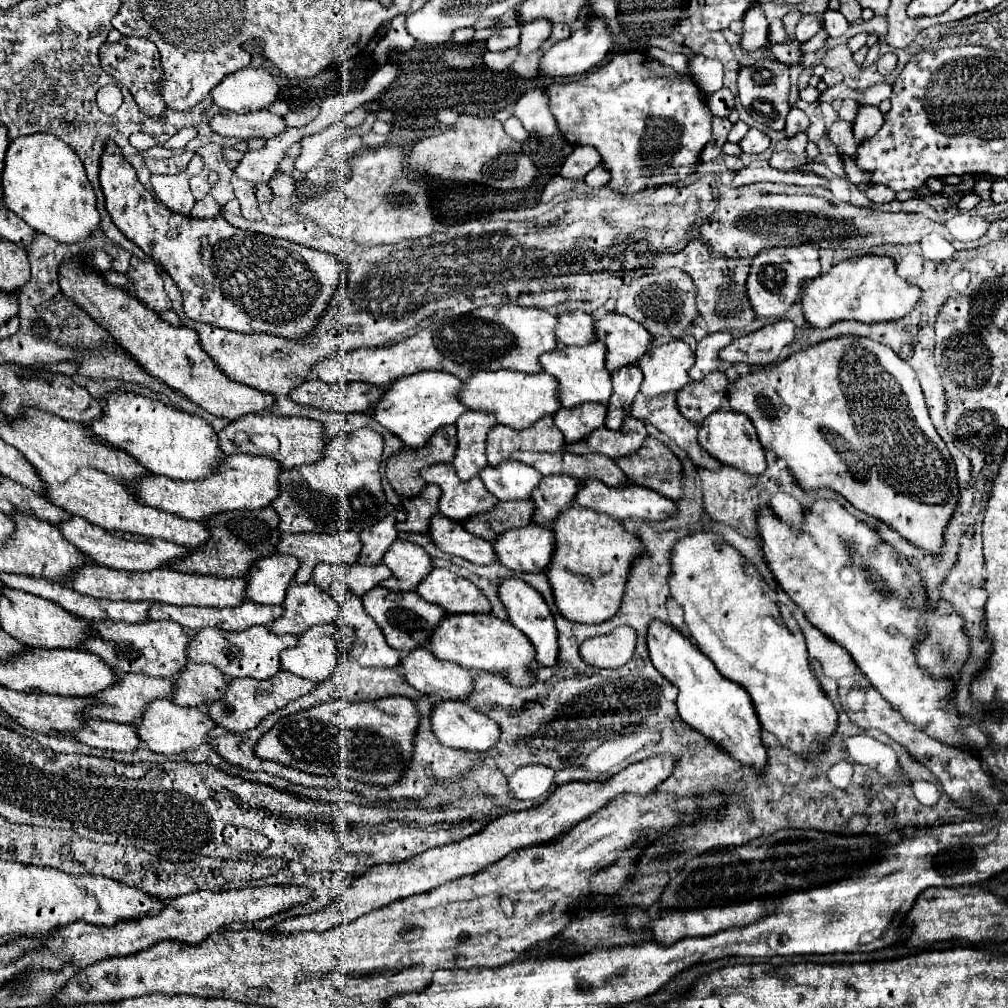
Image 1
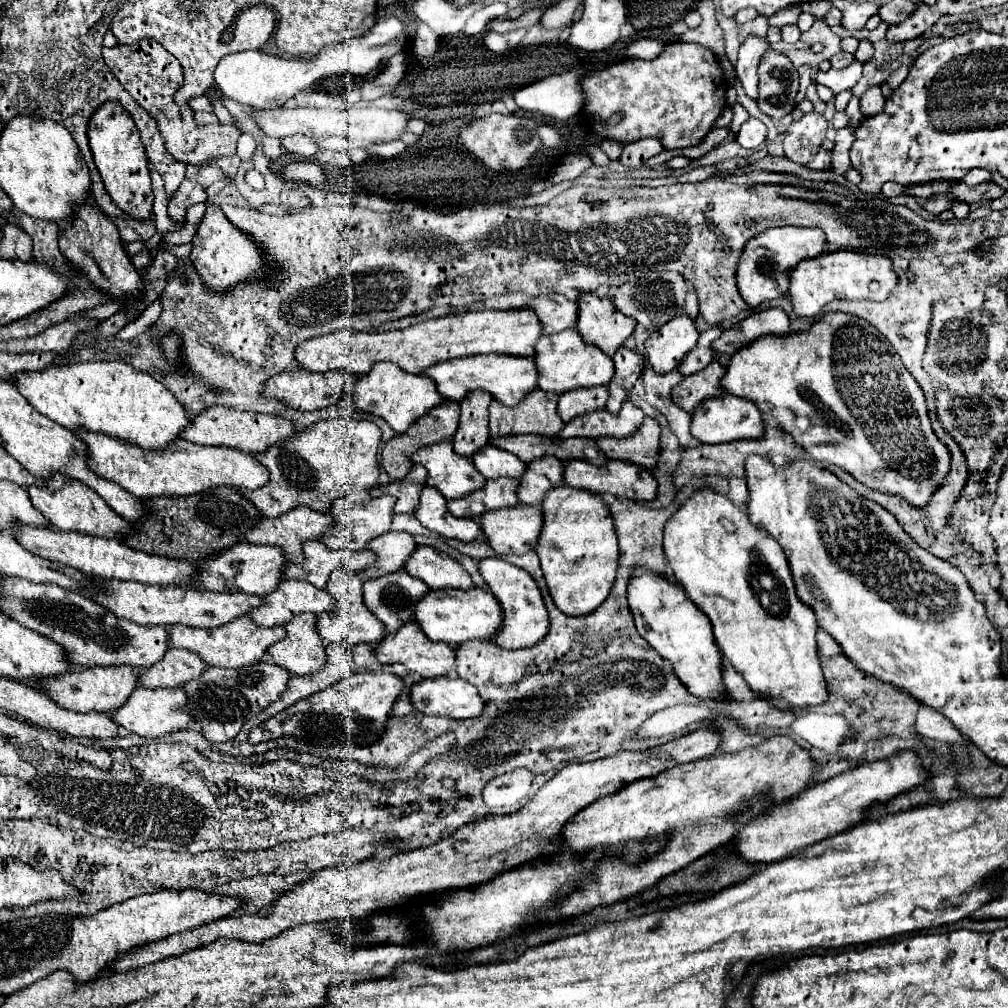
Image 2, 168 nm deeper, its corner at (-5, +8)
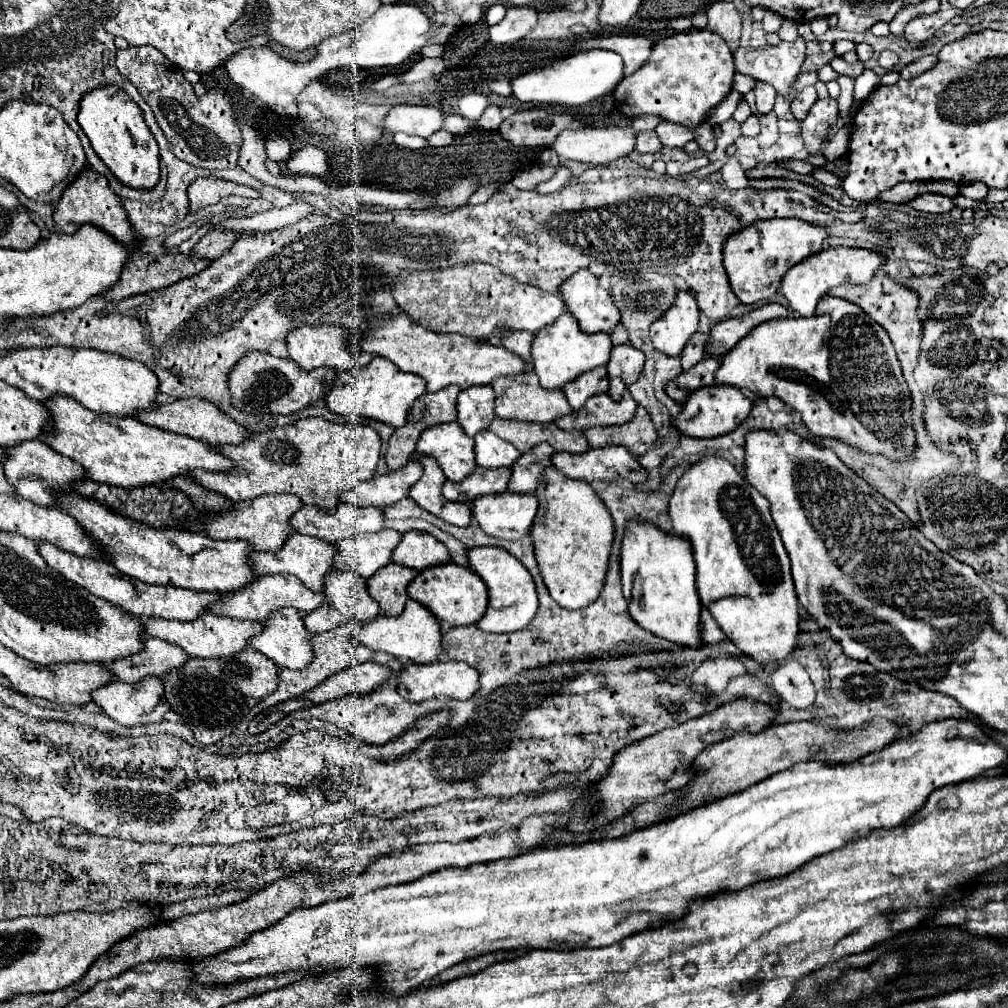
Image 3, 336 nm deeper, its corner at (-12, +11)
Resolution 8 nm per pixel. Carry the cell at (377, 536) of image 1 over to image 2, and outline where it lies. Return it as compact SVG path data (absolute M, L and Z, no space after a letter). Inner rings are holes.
M380 497L380 499L372 499L366 505L356 505L356 503L346 503L346 499L338 499L336 503L332 503L332 517L336 519L332 531L326 531L326 535L322 535L322 543L328 545L330 549L354 549L354 551L362 551L368 547L368 543L384 533L390 531L390 523L394 517L394 501L392 497Z

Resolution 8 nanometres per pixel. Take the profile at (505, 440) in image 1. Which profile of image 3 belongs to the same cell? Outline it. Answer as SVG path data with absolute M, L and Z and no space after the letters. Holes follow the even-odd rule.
M529 368L529 372L525 372L521 376L501 376L491 386L495 390L495 414L499 418L549 424L549 422L555 422L555 418L559 418L559 416L571 414L571 406L569 406L565 394L559 388L553 388L553 390L541 388L541 384L531 368Z

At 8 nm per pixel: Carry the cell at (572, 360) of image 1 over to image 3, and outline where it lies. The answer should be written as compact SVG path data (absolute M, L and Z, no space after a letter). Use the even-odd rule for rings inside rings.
M563 312L555 322L543 326L531 344L531 358L533 358L533 372L539 376L543 388L563 388L563 384L575 380L581 372L587 372L597 366L605 366L611 354L611 340L605 332L585 334L579 330L577 320Z

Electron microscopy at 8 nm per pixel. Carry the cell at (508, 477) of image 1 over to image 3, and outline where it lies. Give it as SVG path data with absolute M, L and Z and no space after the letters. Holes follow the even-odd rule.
M481 430L475 434L475 460L483 468L511 466L519 458L519 450L513 444L501 440L491 430Z

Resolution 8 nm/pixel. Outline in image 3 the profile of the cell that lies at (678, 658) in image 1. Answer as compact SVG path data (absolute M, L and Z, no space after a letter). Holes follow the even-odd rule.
M629 520L621 544L621 584L629 614L641 628L671 642L701 646L701 600L695 588L691 542L655 528L651 522Z

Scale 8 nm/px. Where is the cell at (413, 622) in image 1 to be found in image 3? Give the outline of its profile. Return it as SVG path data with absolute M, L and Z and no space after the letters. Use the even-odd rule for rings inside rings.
M387 564L379 568L369 580L367 580L367 590L371 598L379 604L381 614L387 616L399 616L403 612L405 602L407 602L407 584L415 576L413 568L399 566L399 564Z

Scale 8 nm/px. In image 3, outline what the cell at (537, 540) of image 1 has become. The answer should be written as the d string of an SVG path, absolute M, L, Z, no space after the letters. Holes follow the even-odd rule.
M503 492L473 500L471 514L489 536L517 540L519 536L529 534L537 506L539 502L533 494Z

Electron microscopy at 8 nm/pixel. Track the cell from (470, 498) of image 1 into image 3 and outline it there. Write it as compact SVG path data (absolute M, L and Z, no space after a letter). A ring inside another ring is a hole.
M459 422L425 428L417 440L417 452L433 456L445 476L453 482L467 478L475 470L473 438L465 434Z

